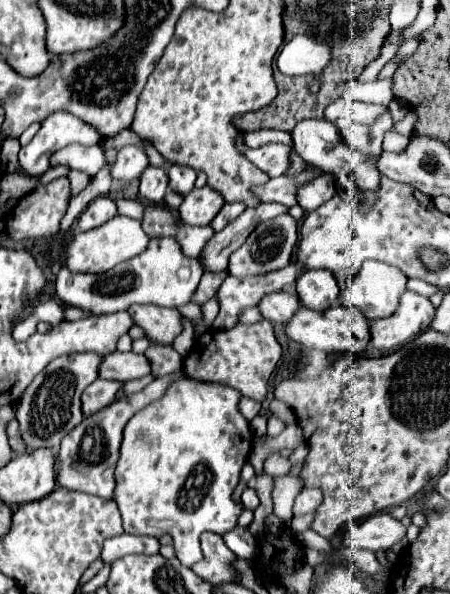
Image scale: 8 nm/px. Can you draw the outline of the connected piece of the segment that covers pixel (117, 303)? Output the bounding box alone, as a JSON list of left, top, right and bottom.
[58,238,200,316]

